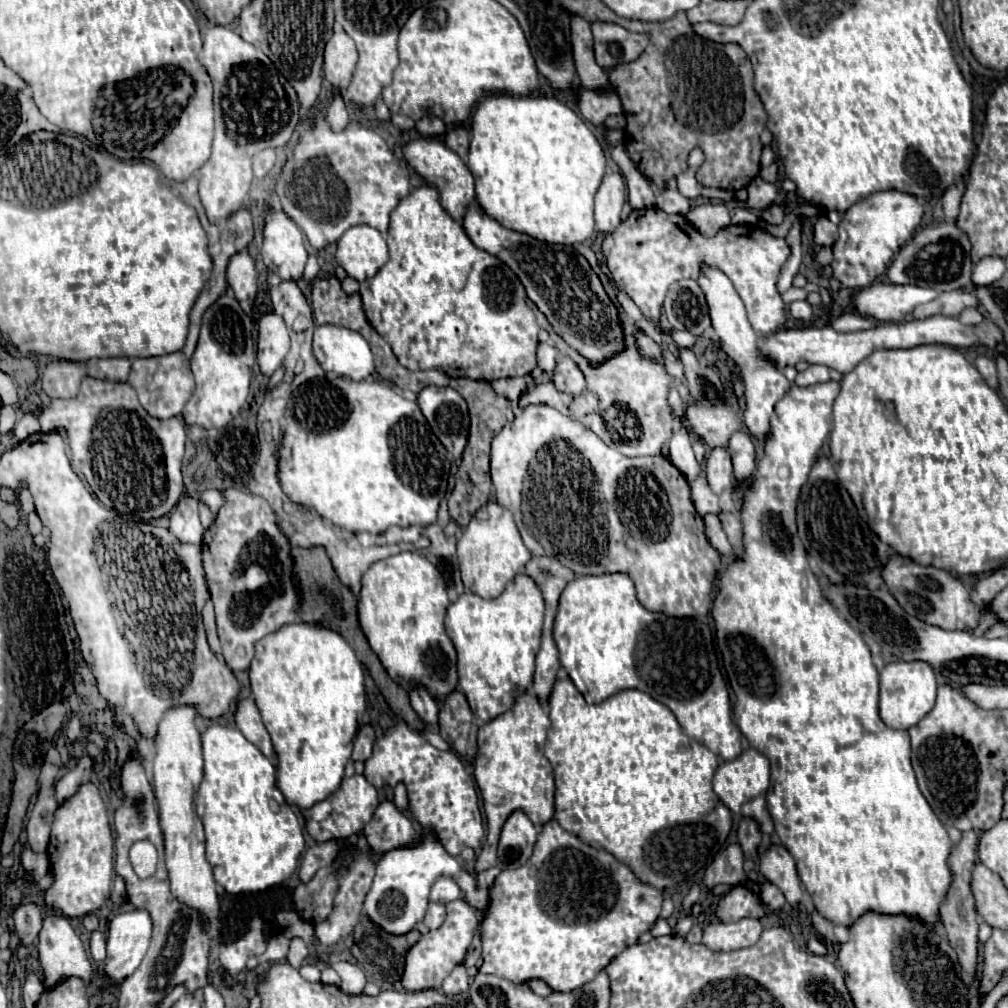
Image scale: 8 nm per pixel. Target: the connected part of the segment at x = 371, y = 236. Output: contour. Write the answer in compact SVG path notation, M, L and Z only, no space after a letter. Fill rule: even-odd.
M353 226L337 242L335 260L345 268L349 278L363 282L375 276L389 260L385 238L371 226Z

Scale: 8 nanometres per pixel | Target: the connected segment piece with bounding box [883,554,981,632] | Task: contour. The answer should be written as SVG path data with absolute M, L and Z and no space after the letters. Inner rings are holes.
M893 554L889 562L883 566L883 582L907 614L917 616L927 624L939 626L943 630L967 632L975 630L979 624L981 608L969 600L969 590L945 570L937 570L933 566L919 566L909 558Z

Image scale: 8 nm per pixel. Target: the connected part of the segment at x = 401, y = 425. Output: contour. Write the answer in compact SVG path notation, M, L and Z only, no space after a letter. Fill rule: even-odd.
M323 376L323 378L315 378L309 380L305 384L301 384L289 398L287 402L287 412L285 412L285 420L287 420L287 428L281 440L281 450L277 452L279 456L279 480L281 486L285 490L285 494L297 502L303 504L307 508L315 508L315 512L327 520L331 520L335 526L341 526L349 532L371 532L371 534L383 534L387 528L391 526L429 526L437 522L437 510L439 510L439 502L443 500L445 492L447 492L447 480L449 480L449 470L451 470L451 462L447 460L447 452L443 448L443 444L439 442L439 438L433 434L431 426L427 424L425 416L421 414L419 406L415 402L405 400L395 388L385 386L383 382L355 382L349 380L345 376Z

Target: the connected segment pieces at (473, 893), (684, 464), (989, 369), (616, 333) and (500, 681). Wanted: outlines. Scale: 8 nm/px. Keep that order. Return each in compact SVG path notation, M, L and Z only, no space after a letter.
M425 830L419 834L419 842L411 848L393 848L391 852L385 852L383 858L377 864L373 886L367 892L365 898L365 914L379 924L385 932L391 934L405 934L415 928L417 922L423 920L427 904L429 904L429 892L435 880L451 876L461 888L463 900L467 900L471 906L475 906L479 912L485 912L489 906L489 888L481 888L475 880L475 874L465 870L457 858L453 858L441 844L441 840L435 836L433 830Z
M685 426L679 432L675 432L675 436L669 440L669 458L683 472L687 482L693 482L701 472L701 464L693 454L691 440L693 438L689 436L689 430Z
M977 356L975 360L975 368L979 370L979 374L985 378L985 382L997 390L999 388L999 382L997 382L997 370L995 370L995 362L987 356Z
M477 202L469 206L463 218L463 228L477 248L499 256L499 260L503 260L519 276L527 296L545 314L555 334L587 358L591 368L597 368L603 360L609 360L625 350L619 310L607 296L589 262L573 246L539 242L527 234L503 228L497 220L489 218Z
M517 574L495 600L467 592L447 608L445 630L459 658L459 688L467 696L471 710L483 722L511 710L515 700L531 690L535 656L541 646L543 616L543 592L539 592L539 586L527 574Z

